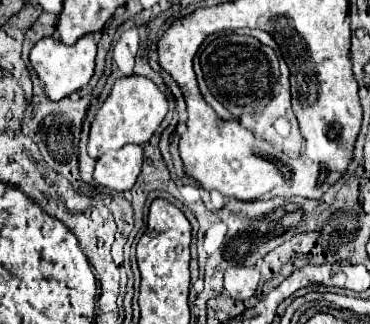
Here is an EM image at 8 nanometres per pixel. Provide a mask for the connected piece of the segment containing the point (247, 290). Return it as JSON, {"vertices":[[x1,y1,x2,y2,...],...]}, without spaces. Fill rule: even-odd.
{"vertices":[[229,267,225,271,225,291,233,299,253,297,259,283,259,271,255,267]]}

